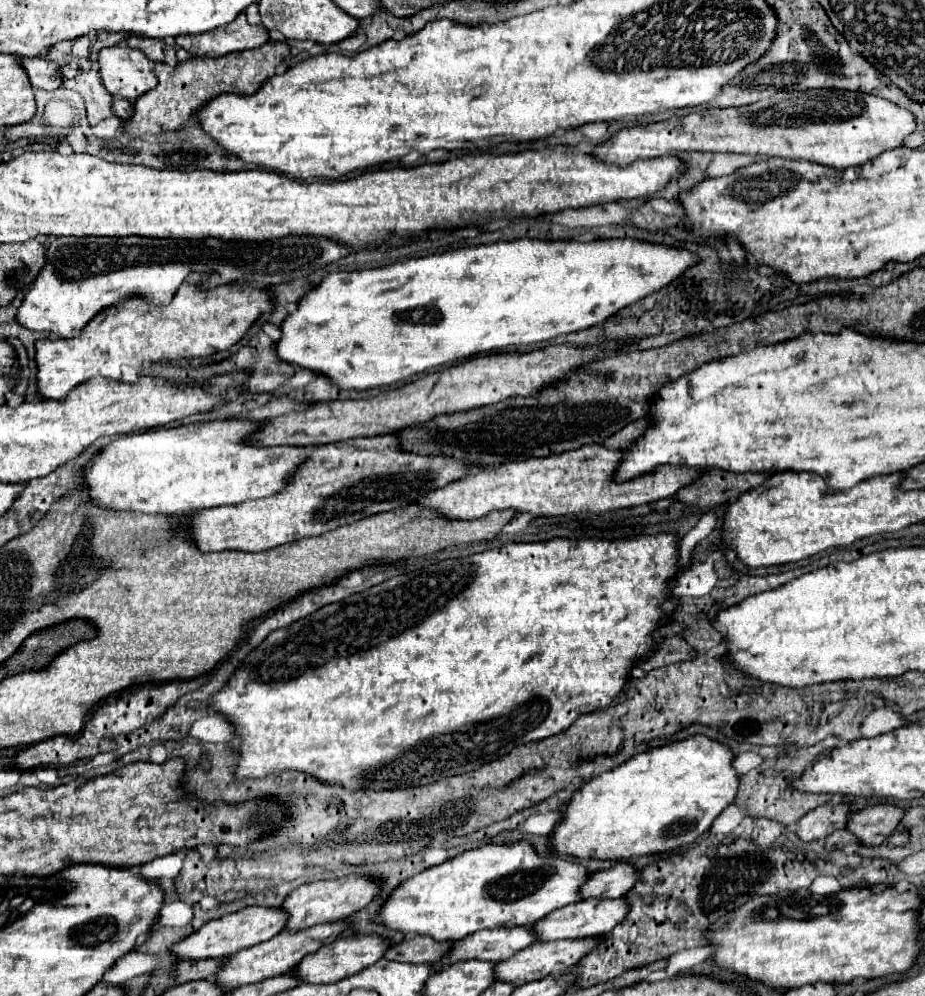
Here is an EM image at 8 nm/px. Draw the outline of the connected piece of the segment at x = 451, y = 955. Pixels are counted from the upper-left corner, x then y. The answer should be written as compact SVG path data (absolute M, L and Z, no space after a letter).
M516 926L504 930L480 930L452 942L452 948L438 962L430 962L428 966L436 974L452 964L466 962L466 960L500 962L532 942L534 942L534 934L530 932L528 926Z

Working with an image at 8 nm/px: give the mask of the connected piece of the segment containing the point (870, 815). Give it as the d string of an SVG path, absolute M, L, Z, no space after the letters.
M892 804L868 806L860 812L852 812L846 830L850 830L864 846L880 846L898 826L904 810Z

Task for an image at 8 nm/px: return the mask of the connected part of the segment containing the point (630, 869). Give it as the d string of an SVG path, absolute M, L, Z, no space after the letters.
M614 864L608 870L594 872L578 890L580 898L620 898L636 882L636 868L632 864Z

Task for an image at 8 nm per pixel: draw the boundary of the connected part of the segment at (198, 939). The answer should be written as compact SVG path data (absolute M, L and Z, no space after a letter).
M250 906L242 908L234 914L220 916L216 920L206 922L202 928L192 932L190 936L182 938L176 942L170 952L178 960L208 960L208 958L224 958L228 954L234 954L236 950L244 950L248 946L254 946L256 942L266 942L268 938L274 938L276 934L282 932L286 922L286 914L280 912L278 908L260 908L260 906Z

